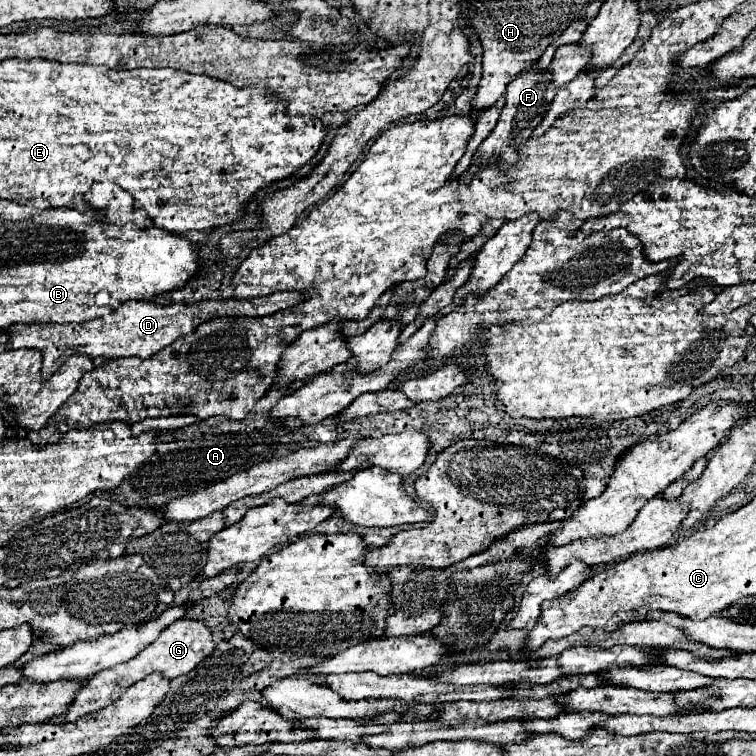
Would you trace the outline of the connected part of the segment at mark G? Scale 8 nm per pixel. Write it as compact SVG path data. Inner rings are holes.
M179 619L175 623L171 623L169 627L165 627L161 631L161 635L151 643L147 645L137 657L133 657L131 661L127 663L121 663L121 665L115 665L111 669L105 669L97 675L93 675L91 679L85 681L85 685L75 693L75 699L71 701L71 705L67 707L67 713L63 715L57 715L53 719L49 719L51 723L67 723L67 721L77 721L79 717L83 715L91 715L91 713L97 713L99 709L107 707L109 703L113 703L115 699L119 699L119 695L131 687L133 683L145 679L147 675L151 673L161 673L165 679L175 679L179 675L185 675L189 673L201 659L205 659L207 655L211 655L215 649L215 643L213 643L213 637L211 637L211 631L207 629L205 623L201 621L191 621L191 619Z

